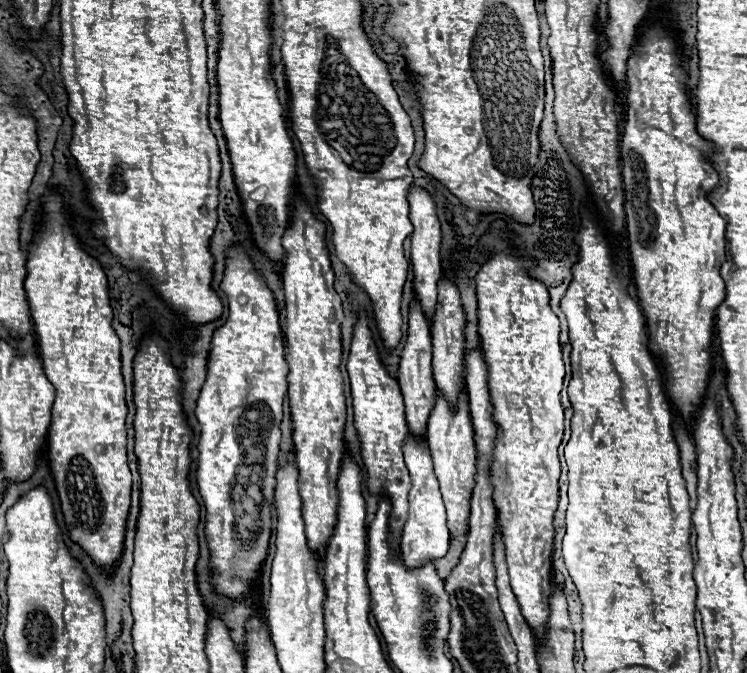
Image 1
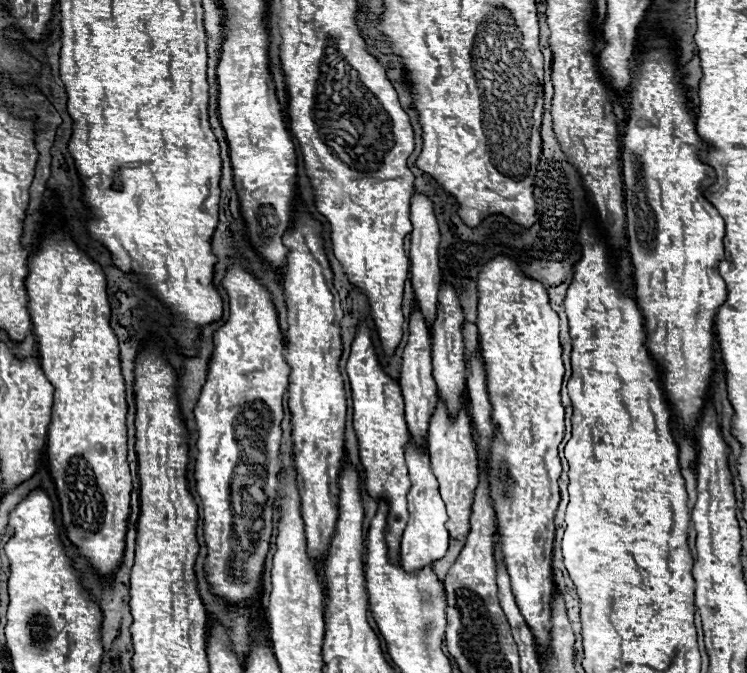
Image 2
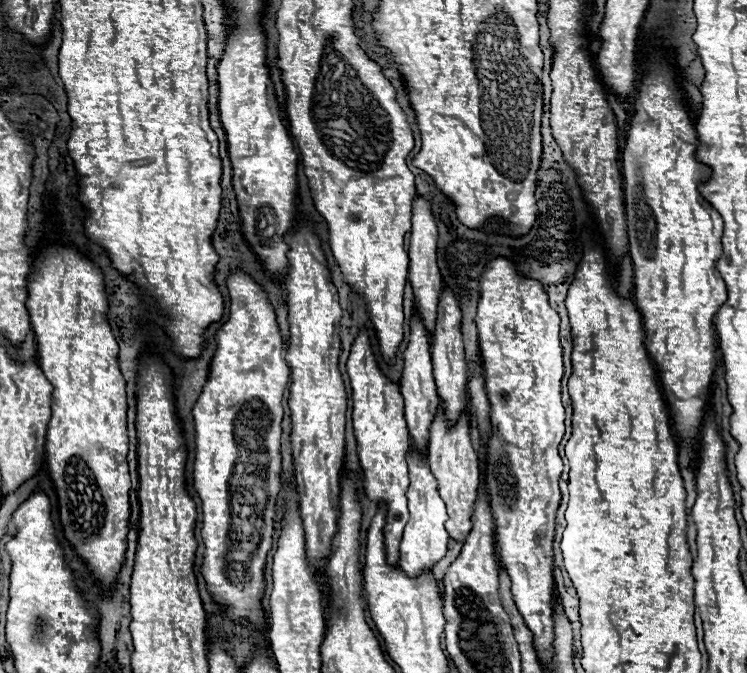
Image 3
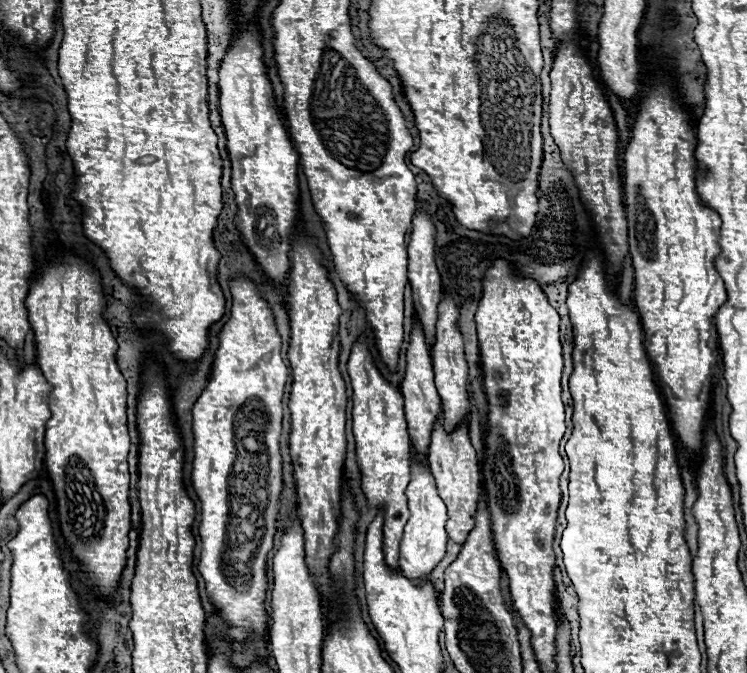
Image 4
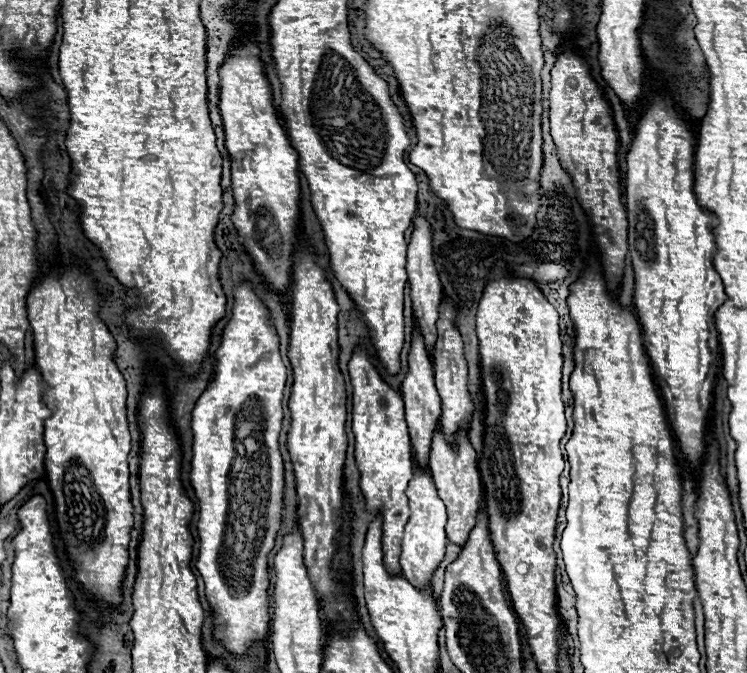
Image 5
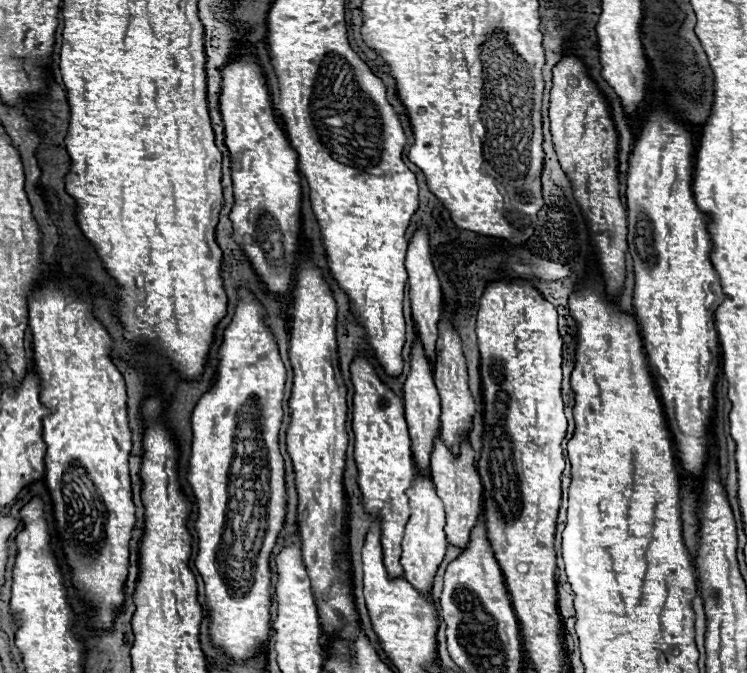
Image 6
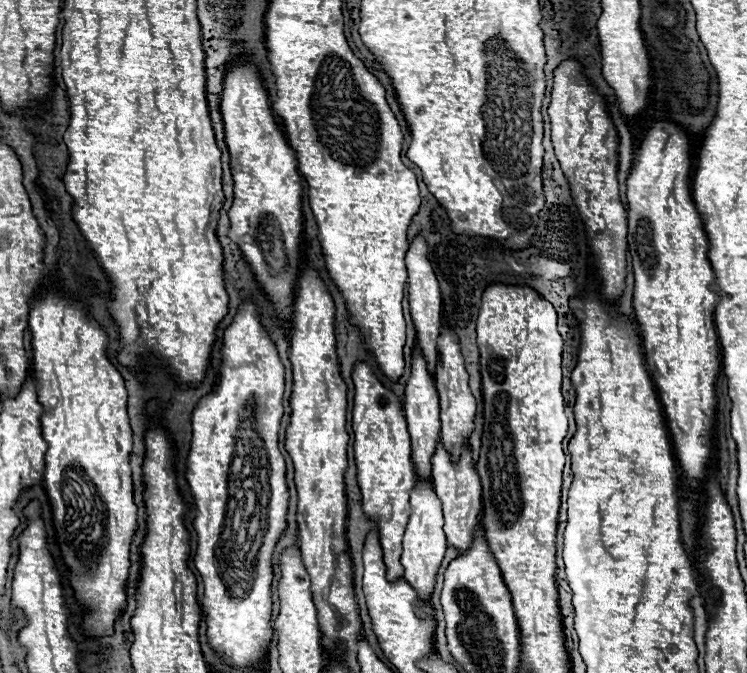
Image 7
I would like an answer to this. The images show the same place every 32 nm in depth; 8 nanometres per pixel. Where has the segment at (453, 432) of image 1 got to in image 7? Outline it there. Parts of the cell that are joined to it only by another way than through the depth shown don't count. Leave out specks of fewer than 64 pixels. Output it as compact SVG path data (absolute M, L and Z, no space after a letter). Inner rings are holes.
M438 442L436 454L432 458L432 484L434 484L436 496L442 502L444 532L446 532L448 546L456 548L458 554L466 554L466 550L472 544L474 528L478 526L478 516L482 512L482 502L480 502L482 486L480 486L480 478L478 478L474 466L472 466L472 452L470 452L470 448L466 446L462 450L462 458L458 462L450 462L450 456L446 456L444 446Z

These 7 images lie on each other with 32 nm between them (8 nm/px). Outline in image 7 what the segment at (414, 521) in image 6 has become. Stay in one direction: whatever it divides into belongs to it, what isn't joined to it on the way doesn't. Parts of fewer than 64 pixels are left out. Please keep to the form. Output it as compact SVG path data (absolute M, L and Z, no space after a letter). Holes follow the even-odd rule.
M418 480L416 486L410 492L410 504L412 504L412 514L410 514L410 522L406 526L406 534L404 534L404 552L402 552L402 566L404 566L404 580L416 590L418 600L422 600L424 604L430 604L430 596L434 592L434 584L436 584L436 574L438 568L442 564L444 552L446 552L446 538L442 532L444 526L444 518L442 518L442 504L438 502L438 496L434 494L434 488L430 482L422 482Z

